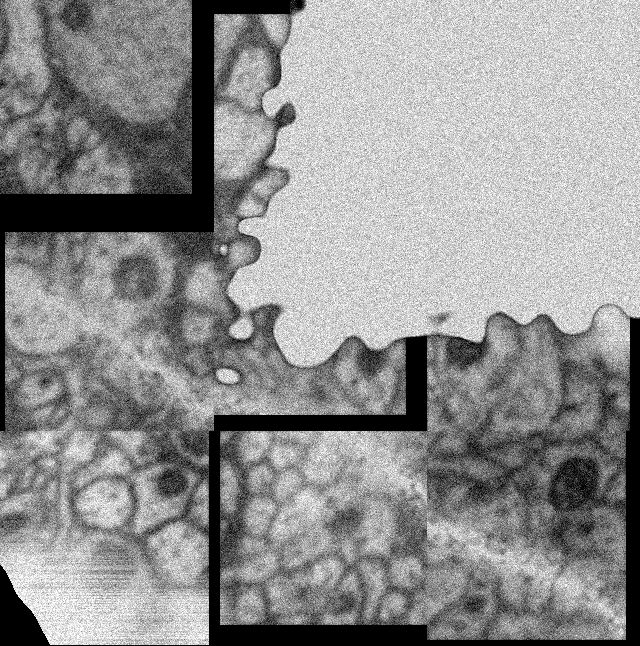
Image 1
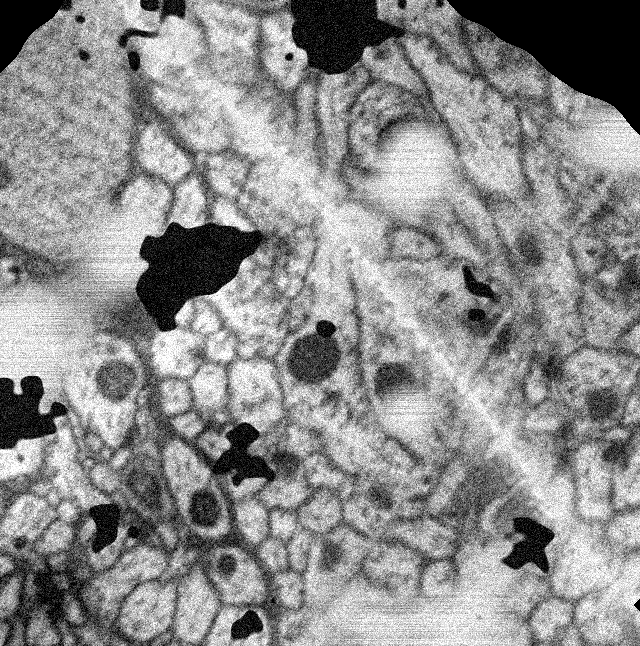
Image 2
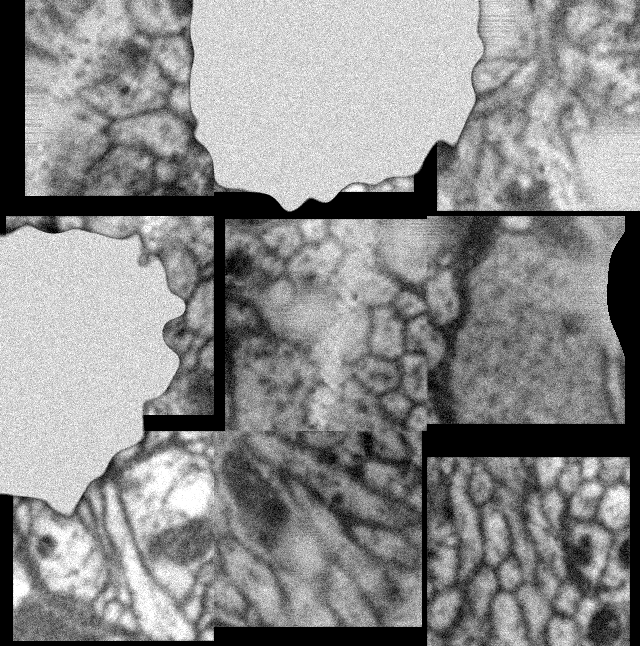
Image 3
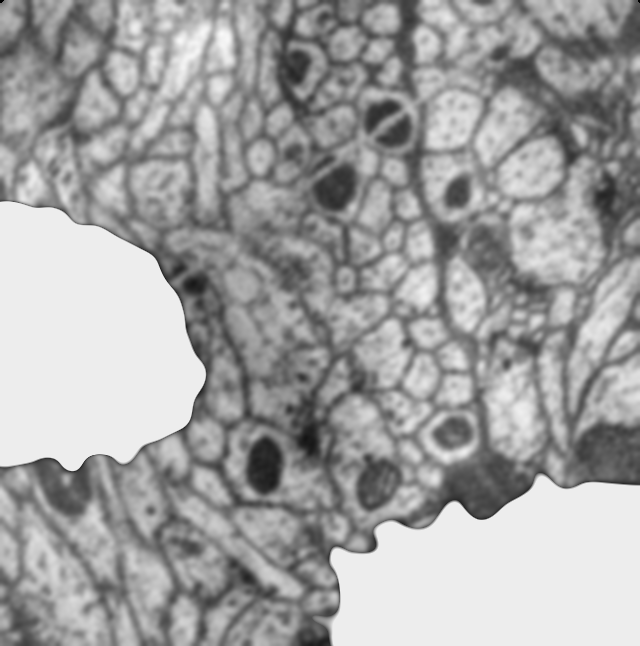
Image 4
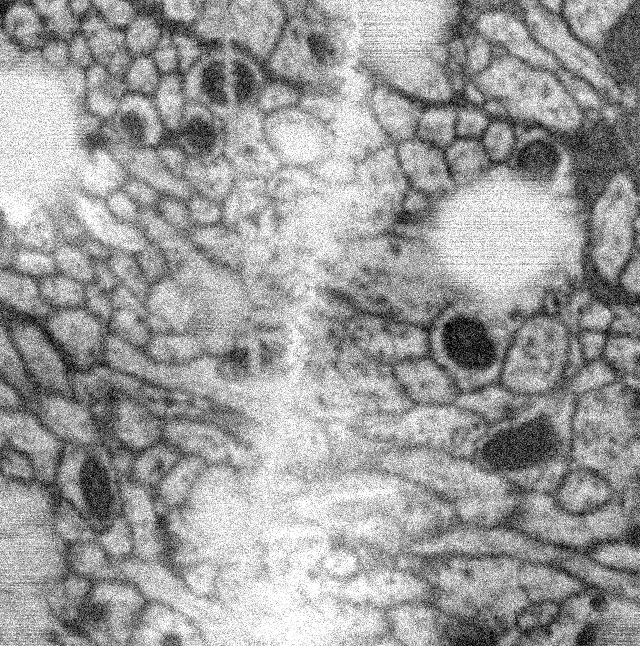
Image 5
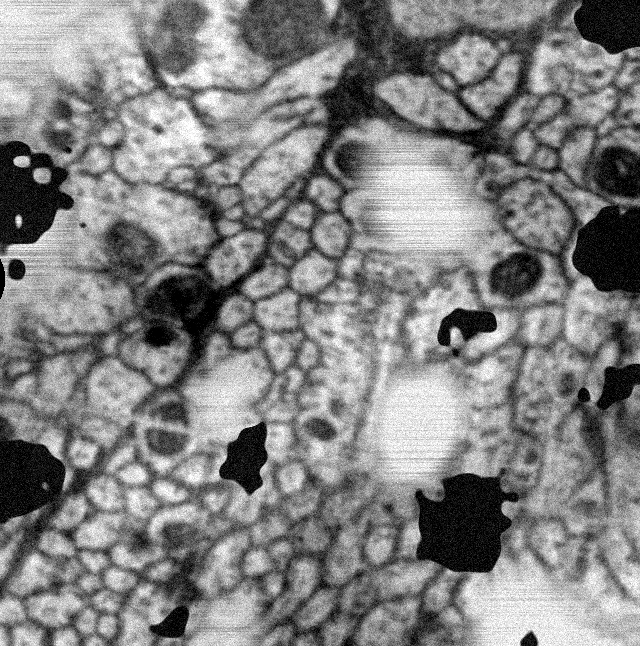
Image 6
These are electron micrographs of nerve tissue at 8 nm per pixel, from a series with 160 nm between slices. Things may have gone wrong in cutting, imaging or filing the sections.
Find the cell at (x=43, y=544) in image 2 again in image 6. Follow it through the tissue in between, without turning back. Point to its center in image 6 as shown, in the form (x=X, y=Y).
(x=129, y=230)

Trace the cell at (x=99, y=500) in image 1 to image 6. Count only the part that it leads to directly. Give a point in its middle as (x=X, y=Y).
(x=90, y=302)

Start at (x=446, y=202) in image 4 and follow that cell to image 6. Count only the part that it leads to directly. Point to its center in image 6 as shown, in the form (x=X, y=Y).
(x=162, y=351)

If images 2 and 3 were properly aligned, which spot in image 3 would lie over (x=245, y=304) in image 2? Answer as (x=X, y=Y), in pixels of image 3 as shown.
(x=344, y=425)

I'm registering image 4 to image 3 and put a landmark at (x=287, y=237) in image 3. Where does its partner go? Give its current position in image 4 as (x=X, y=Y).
(x=357, y=239)

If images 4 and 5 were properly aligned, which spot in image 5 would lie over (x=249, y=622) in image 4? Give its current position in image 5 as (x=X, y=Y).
(x=585, y=440)

